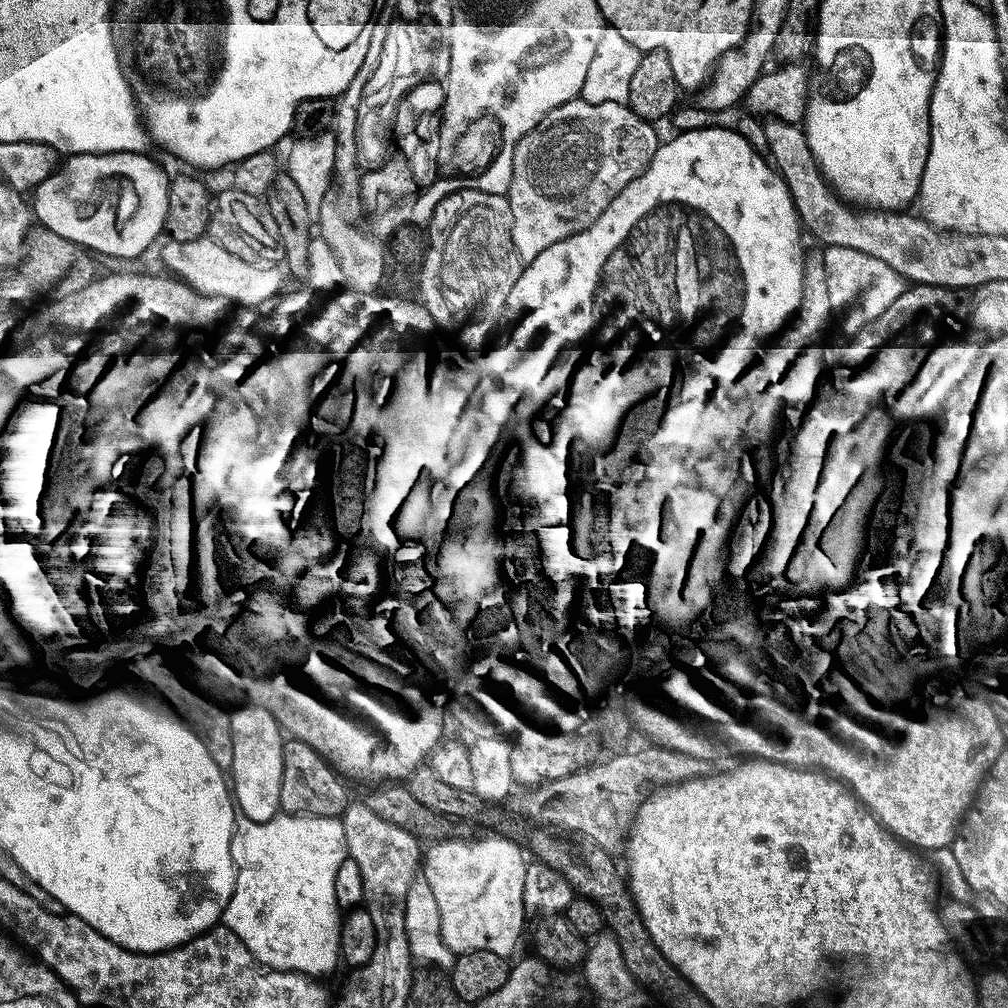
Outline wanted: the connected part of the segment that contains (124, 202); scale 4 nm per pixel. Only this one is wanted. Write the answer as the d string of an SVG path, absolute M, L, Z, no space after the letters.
M83 152L77 156L69 155L67 159L61 163L60 169L50 178L46 178L46 182L42 182L36 191L31 193L30 207L34 213L35 219L41 225L50 230L54 230L54 234L62 234L62 238L70 238L70 242L82 245L93 254L114 255L118 258L136 258L143 257L143 252L155 242L164 232L164 223L166 222L166 214L168 213L168 203L170 202L170 183L169 173L164 173L154 161L151 155L143 152Z

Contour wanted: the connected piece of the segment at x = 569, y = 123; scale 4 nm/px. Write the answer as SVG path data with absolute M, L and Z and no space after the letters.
M577 98L547 112L546 115L536 123L534 130L530 130L517 142L514 146L512 181L508 187L507 197L510 202L510 214L512 215L512 237L514 238L514 246L518 250L521 260L530 262L534 258L538 258L538 254L542 254L542 250L554 246L554 242L569 240L574 234L586 230L603 214L606 210L606 206L610 206L610 202L614 202L614 198L618 193L622 190L626 190L626 186L630 186L630 182L634 182L634 178L638 178L648 169L648 164L654 158L658 147L656 132L652 128L655 127L653 127L649 121L638 118L638 114L634 114L634 110L628 107L627 104L619 104L618 102L598 102L597 104L591 104L582 98Z

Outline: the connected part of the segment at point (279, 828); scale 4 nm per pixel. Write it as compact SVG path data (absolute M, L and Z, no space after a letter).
M279 814L266 822L254 822L243 818L236 821L236 835L234 837L234 856L238 861L236 869L236 885L234 894L224 911L222 921L223 927L228 928L254 954L254 958L267 968L276 968L279 972L302 972L313 978L324 978L327 972L332 972L338 965L340 955L340 921L342 919L341 909L336 906L334 898L334 878L338 874L338 866L346 859L344 847L344 826L335 816L294 816L291 814Z

